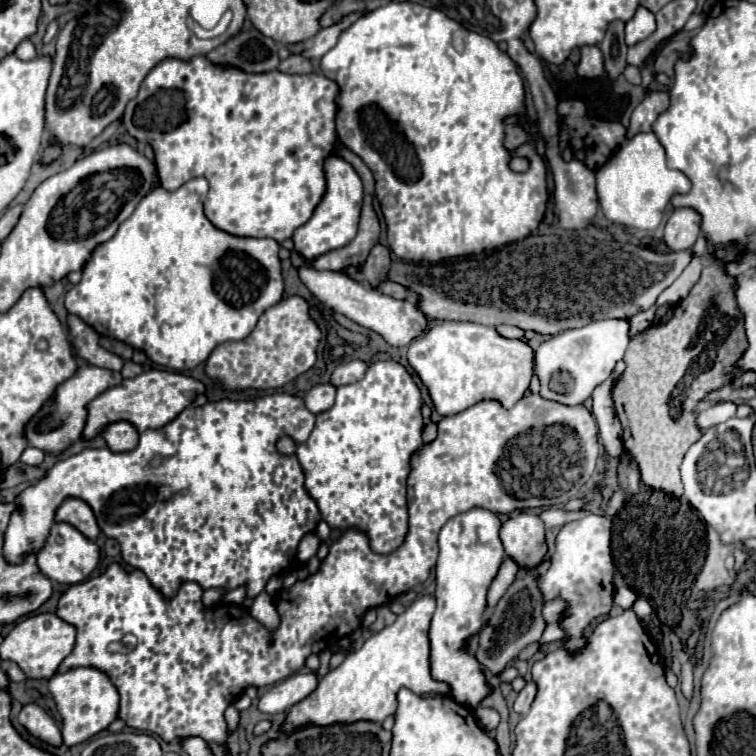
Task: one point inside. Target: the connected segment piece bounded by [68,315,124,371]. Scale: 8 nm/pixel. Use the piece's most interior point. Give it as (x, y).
(84, 346)

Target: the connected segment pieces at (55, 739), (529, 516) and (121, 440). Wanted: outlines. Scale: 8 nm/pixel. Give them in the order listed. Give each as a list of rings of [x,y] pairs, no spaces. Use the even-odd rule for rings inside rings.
[[[30,703],[30,705],[24,705],[22,711],[20,711],[20,717],[18,717],[20,725],[26,727],[26,731],[40,739],[42,743],[48,743],[52,747],[60,747],[62,745],[62,735],[60,735],[60,729],[56,727],[54,719],[46,715],[44,709],[40,709],[38,705]]]
[[[514,513],[502,523],[500,539],[510,557],[526,557],[522,567],[536,567],[546,553],[544,523],[534,513]]]
[[[116,421],[110,423],[102,429],[100,433],[108,445],[110,451],[120,453],[120,451],[130,451],[134,449],[134,445],[138,445],[138,431],[132,423],[128,421]]]

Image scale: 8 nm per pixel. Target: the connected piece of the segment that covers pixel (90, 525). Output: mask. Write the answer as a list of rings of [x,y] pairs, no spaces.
[[[68,497],[62,501],[62,505],[56,511],[56,521],[70,521],[70,525],[74,525],[88,539],[96,539],[100,533],[90,505],[76,497]]]

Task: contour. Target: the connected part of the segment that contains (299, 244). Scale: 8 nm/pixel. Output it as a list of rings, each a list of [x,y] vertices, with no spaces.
[[[330,155],[324,161],[324,177],[326,177],[326,193],[318,207],[314,209],[314,215],[294,231],[294,251],[308,261],[314,261],[316,257],[346,247],[358,231],[360,221],[360,209],[362,209],[362,181],[358,173],[352,169],[348,161],[344,161],[338,155]]]

